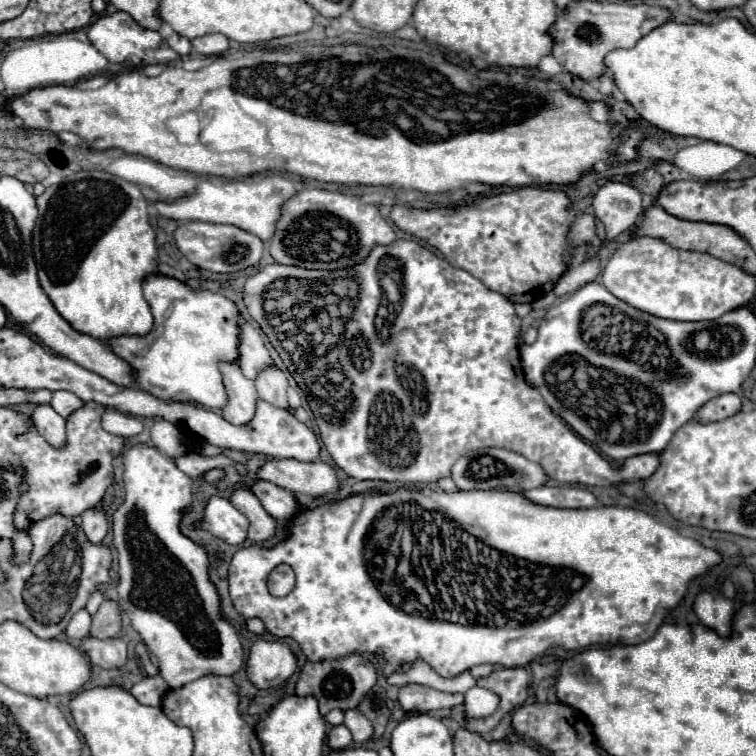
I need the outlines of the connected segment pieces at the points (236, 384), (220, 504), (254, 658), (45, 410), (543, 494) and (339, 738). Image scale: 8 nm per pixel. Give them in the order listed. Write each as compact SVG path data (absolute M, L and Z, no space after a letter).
M224 365L224 385L230 399L222 409L222 417L232 425L248 425L256 413L258 401L254 381L248 381L238 365Z
M212 497L206 505L202 527L230 545L242 545L250 523L228 499Z
M258 639L250 647L248 677L258 689L278 687L296 671L296 661L296 655L286 643Z
M36 405L34 413L32 413L32 421L36 423L40 435L52 445L52 447L64 447L66 441L66 431L64 431L64 423L66 419L60 417L52 405Z
M544 485L540 489L524 491L522 495L536 505L558 507L558 509L586 509L586 507L596 507L598 505L596 497L590 491L578 489L578 487L550 487L550 485Z
M344 725L332 727L328 733L328 745L332 749L346 749L348 745L352 745L352 735Z

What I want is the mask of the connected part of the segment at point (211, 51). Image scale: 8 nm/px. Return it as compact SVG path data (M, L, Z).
M212 33L212 35L204 35L204 37L194 39L192 41L192 47L200 55L222 55L224 51L228 51L230 41L222 33Z

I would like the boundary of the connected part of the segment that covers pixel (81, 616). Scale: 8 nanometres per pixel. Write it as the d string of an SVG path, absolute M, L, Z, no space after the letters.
M80 609L72 615L72 619L66 627L66 635L70 639L84 639L84 637L88 637L88 631L90 631L90 615L86 609Z

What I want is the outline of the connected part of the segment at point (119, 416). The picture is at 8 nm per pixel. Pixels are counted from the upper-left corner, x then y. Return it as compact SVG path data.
M104 411L102 427L108 433L120 435L120 437L132 437L132 435L142 433L142 429L144 429L144 425L138 417L132 417L132 415L120 413L120 411Z

